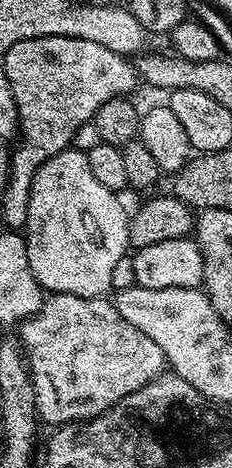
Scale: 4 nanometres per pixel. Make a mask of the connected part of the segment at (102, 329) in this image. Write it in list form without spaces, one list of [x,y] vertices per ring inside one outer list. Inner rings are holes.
[[[51,294],[43,302],[42,308],[35,315],[31,315],[29,319],[21,323],[20,331],[22,331],[22,335],[20,334],[20,343],[24,348],[26,363],[30,367],[30,380],[36,393],[37,416],[43,424],[61,425],[64,423],[80,423],[105,416],[107,414],[105,411],[110,411],[113,407],[115,410],[132,393],[136,393],[144,385],[151,383],[157,375],[163,374],[164,368],[167,366],[166,357],[161,352],[160,347],[156,345],[156,342],[152,341],[151,337],[148,337],[147,334],[136,329],[135,326],[124,321],[124,318],[120,317],[120,313],[114,307],[113,302],[106,297],[85,299],[76,295]]]

